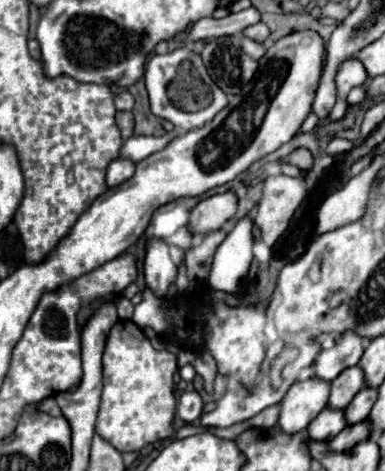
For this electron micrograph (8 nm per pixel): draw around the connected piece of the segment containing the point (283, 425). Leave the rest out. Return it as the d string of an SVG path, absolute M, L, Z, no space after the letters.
M318 377L294 383L282 399L278 425L284 433L292 435L304 431L310 421L328 405L330 383Z

